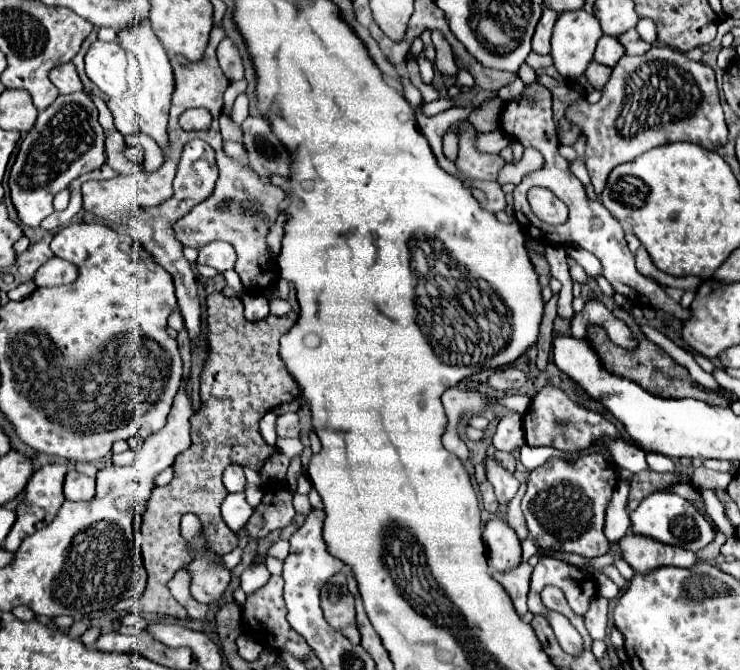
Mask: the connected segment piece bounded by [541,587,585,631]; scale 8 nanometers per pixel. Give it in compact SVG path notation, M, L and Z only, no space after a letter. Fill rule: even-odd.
M547 587L547 589L543 589L541 599L543 599L543 605L545 605L547 609L559 611L559 613L563 613L563 615L575 615L575 619L579 619L577 627L579 627L579 631L583 631L583 627L585 627L583 619L569 607L569 603L567 603L567 599L565 599L565 595L563 595L561 589L557 589L557 587Z

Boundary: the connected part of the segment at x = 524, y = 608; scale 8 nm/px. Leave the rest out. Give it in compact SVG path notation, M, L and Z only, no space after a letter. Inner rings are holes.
M521 563L519 567L511 571L491 571L491 575L503 585L503 589L509 593L515 611L519 615L525 615L528 611L527 597L529 592L529 579L531 579L533 567L529 563Z

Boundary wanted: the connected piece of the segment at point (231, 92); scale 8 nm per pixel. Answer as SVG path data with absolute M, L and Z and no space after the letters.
M245 79L230 82L224 93L224 114L230 116L235 99L241 94L241 92L245 91L246 87L247 82Z

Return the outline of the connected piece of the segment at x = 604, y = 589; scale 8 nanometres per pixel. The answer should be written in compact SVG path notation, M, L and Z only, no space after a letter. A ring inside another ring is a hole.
M597 575L597 577L595 577L595 585L597 585L599 595L603 595L603 597L607 597L607 599L617 597L617 593L619 593L619 587L617 587L611 579L607 579L605 575Z

